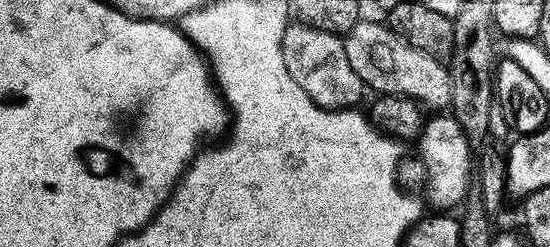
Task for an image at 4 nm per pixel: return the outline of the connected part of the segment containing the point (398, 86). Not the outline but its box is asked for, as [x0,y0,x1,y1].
[342,19,450,111]

